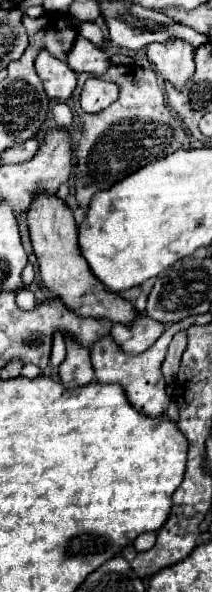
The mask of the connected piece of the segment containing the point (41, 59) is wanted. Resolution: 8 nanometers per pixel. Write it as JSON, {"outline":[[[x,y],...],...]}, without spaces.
{"outline":[[[41,50],[39,56],[35,58],[35,70],[43,80],[45,94],[49,98],[65,102],[73,94],[77,86],[75,72],[65,62],[51,56],[47,50]]]}

